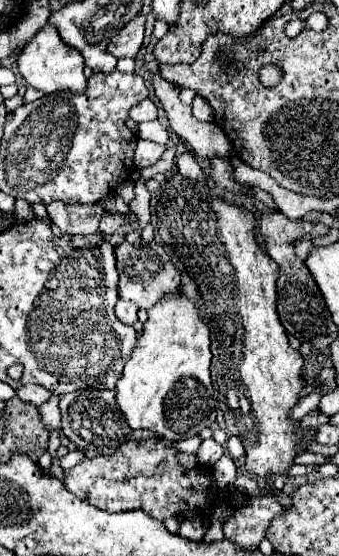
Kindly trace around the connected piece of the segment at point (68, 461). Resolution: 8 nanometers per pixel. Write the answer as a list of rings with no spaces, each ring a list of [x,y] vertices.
[[[79,449],[69,451],[65,456],[61,458],[61,467],[63,470],[70,469],[76,466],[84,456],[84,453]]]

